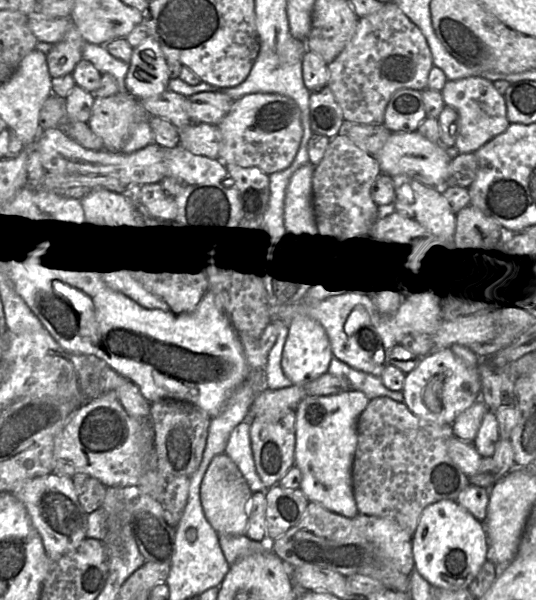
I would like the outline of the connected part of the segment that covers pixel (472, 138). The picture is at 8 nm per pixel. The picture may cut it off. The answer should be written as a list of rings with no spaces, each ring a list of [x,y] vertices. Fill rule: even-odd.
[[[471,76],[459,80],[447,80],[441,91],[441,95],[445,105],[453,108],[457,112],[459,118],[459,132],[453,147],[458,155],[474,153],[490,140],[505,132],[510,125],[506,116],[504,96],[495,89],[493,82],[485,78]]]

